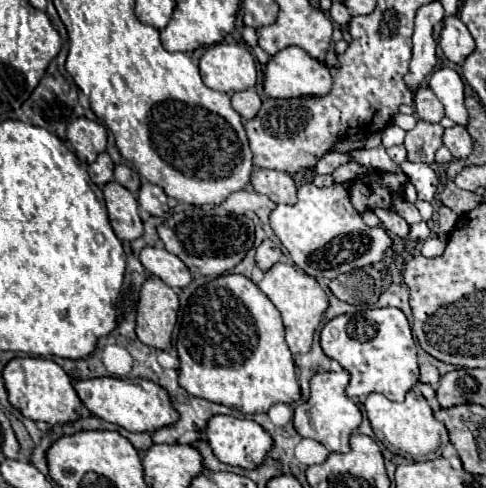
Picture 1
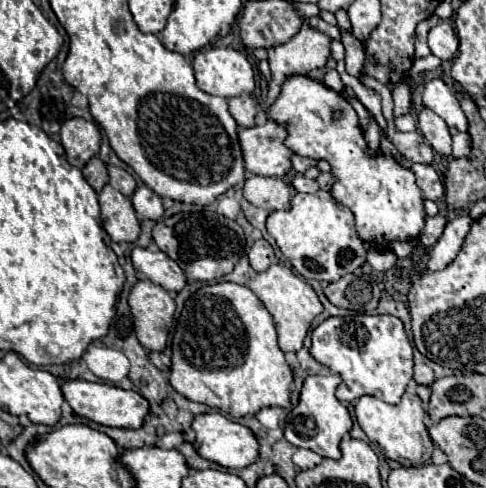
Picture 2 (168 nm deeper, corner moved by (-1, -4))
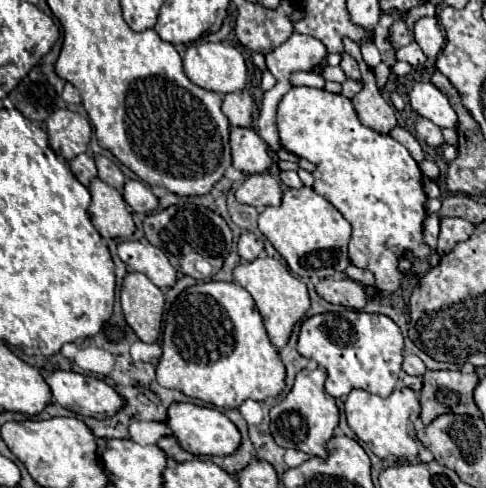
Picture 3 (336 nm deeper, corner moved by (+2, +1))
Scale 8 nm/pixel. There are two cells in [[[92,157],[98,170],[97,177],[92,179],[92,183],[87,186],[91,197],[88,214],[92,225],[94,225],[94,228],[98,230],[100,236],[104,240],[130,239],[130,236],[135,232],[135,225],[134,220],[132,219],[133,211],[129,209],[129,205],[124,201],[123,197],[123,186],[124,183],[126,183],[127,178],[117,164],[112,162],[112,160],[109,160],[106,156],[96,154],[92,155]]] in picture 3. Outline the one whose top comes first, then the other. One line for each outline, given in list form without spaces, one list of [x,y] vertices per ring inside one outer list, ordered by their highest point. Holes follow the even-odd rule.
[[[101,154],[92,155],[92,157],[98,170],[97,178],[106,182],[108,186],[116,188],[118,192],[123,193],[123,186],[124,183],[126,183],[127,178],[117,164]]]
[[[97,177],[87,188],[91,197],[89,218],[100,236],[104,240],[130,239],[135,232],[133,211],[124,201],[123,193]]]

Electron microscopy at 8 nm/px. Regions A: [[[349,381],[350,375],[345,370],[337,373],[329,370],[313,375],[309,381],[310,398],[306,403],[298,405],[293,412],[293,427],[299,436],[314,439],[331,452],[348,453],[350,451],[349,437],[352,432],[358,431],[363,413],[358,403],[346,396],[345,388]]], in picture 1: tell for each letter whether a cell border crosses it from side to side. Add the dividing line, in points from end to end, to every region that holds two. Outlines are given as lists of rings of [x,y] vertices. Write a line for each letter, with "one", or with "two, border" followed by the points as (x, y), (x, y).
A: one

